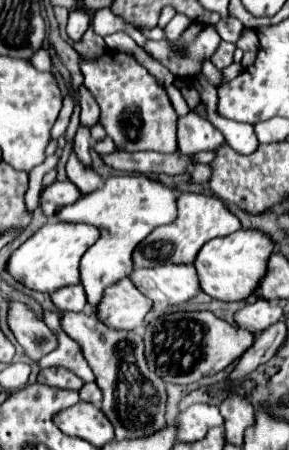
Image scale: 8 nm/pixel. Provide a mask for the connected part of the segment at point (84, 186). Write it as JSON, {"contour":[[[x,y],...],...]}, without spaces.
{"contour":[[[73,151],[71,152],[71,156],[69,156],[69,162],[67,162],[67,178],[83,194],[91,194],[93,190],[97,190],[103,184],[103,178],[93,168],[87,168],[85,164],[81,164]]]}

